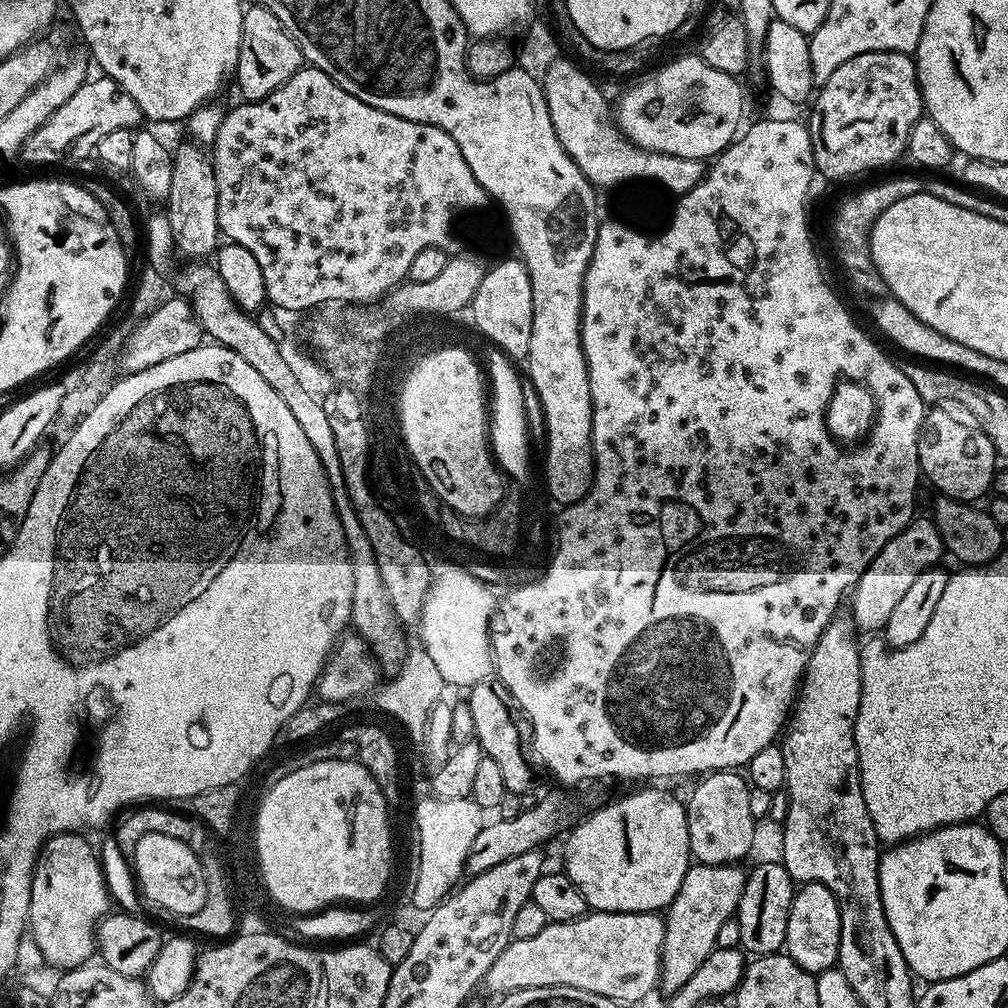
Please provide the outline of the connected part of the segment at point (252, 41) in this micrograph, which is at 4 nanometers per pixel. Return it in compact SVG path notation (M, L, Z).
M255 3L245 7L242 18L242 42L234 73L234 81L236 80L237 86L240 87L240 92L244 95L241 97L245 101L266 98L271 92L278 90L282 82L289 80L304 63L304 55L294 42L294 38L290 38L282 22L278 22L278 18L270 14L270 10Z

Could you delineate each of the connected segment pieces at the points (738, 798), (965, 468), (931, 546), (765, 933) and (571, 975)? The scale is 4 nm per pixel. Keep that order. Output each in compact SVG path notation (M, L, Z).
M721 770L707 773L693 784L696 785L688 800L686 799L691 859L697 864L740 864L756 840L756 820L752 817L753 793L750 791L749 781L739 771Z
M932 406L927 409L924 425L920 427L918 454L921 473L937 489L937 493L953 500L976 502L984 491L991 489L998 471L996 447L986 434L971 423L963 424L956 416L947 412L947 407Z
M931 518L920 519L913 519L912 523L906 525L897 536L890 538L886 546L882 546L872 565L865 570L851 591L850 615L852 623L861 633L879 633L883 630L894 606L898 606L898 601L906 595L906 589L912 585L914 578L918 578L918 574L922 574L926 569L937 567L941 563L940 556L945 555L945 550L936 524Z
M783 863L760 864L747 873L734 919L740 923L740 948L753 957L770 956L785 947L786 926L790 918L790 906L794 895L792 875Z
M589 911L587 914L579 916L576 920L567 920L561 924L548 923L542 930L542 934L534 934L534 938L522 938L513 940L498 954L494 966L490 966L488 973L484 975L482 984L486 989L493 992L493 997L499 998L507 992L517 992L527 988L541 988L542 986L574 986L578 990L590 990L594 994L602 994L611 1000L620 1001L621 1005L636 1004L643 996L648 996L653 991L657 991L660 983L660 959L664 956L664 916L660 912L598 912Z

